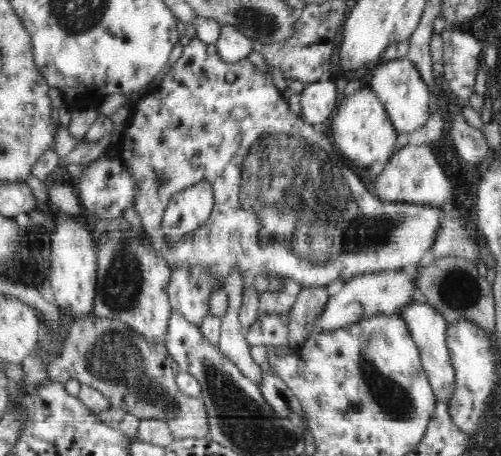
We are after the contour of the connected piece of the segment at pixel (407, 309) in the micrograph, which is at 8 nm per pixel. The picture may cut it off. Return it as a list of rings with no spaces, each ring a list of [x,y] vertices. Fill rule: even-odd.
[[[419,299],[403,305],[398,314],[404,318],[409,332],[418,346],[421,365],[428,376],[434,396],[447,405],[455,388],[454,369],[450,364],[449,351],[446,345],[446,330],[449,323],[440,312]]]

